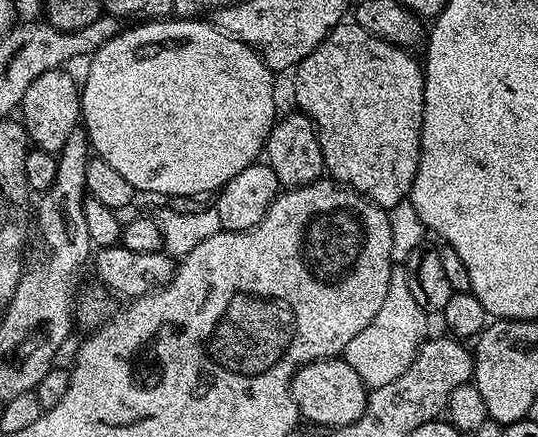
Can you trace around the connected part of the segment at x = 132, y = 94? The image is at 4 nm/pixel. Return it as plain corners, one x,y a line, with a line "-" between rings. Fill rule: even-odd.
168,17
154,21
143,21
138,25
131,25
128,29
120,30
113,41
101,45
101,49
90,56
87,67
87,80
81,83
81,126
87,132
87,139
91,143
92,152
98,158
109,161
129,185
133,185
136,192
152,191
155,195
170,197
177,194
195,194
204,191
218,192
241,169
256,162
264,154
267,138
271,132
271,126
275,123
275,87
271,84
273,73
265,65
265,61
249,45
229,37
220,31
214,23
199,19
175,19

